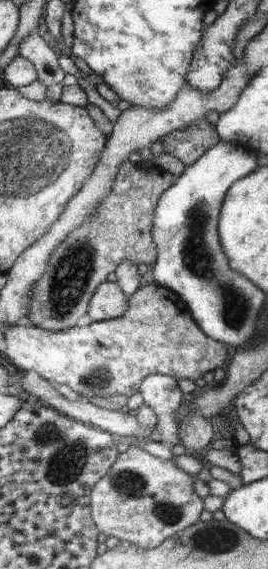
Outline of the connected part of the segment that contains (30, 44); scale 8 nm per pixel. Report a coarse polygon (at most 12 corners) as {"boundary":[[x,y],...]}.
{"boundary":[[25,35],[18,55],[35,65],[46,86],[62,83],[66,72],[57,53],[39,37]]}

